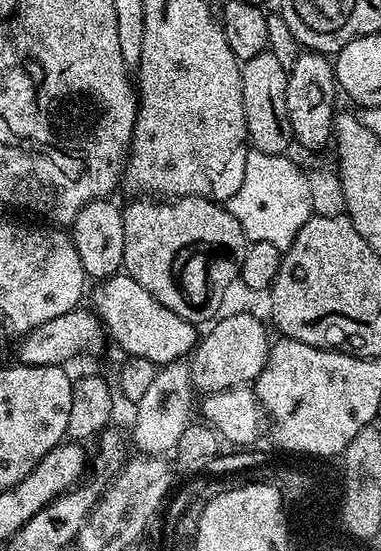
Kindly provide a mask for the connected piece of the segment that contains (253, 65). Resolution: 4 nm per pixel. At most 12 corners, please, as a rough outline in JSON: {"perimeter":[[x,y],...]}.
{"perimeter":[[268,50],[241,64],[247,140],[293,148],[288,72]]}

